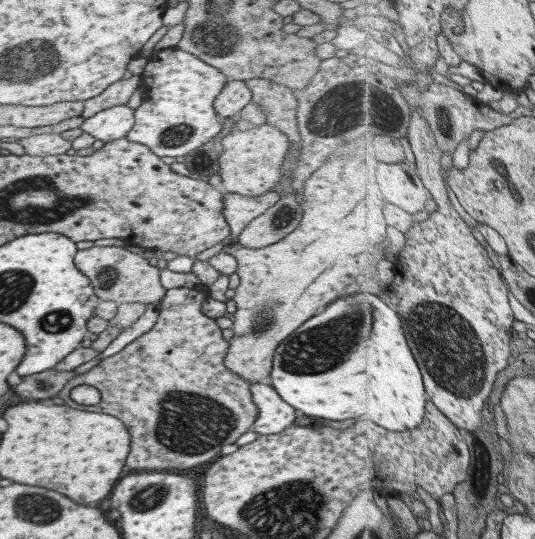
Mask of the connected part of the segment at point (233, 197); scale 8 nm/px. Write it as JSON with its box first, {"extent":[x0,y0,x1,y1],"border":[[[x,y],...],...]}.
{"extent":[194,189,280,262],"border":[[[273,189],[261,196],[243,196],[224,192],[224,217],[229,224],[231,234],[221,244],[200,252],[194,260],[208,262],[211,257],[219,254],[224,246],[231,245],[233,242],[238,243],[238,236],[243,228],[254,218],[267,212],[279,199],[280,194]]]}

